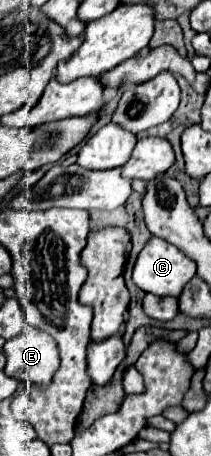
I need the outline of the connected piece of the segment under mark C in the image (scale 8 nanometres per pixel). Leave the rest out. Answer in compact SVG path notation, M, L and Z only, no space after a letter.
M151 238L147 242L147 246L141 250L137 264L133 268L133 282L143 290L143 292L151 292L155 296L175 296L179 298L185 284L195 276L195 262L191 258L187 258L179 248L175 248L173 244L161 240L161 238Z

